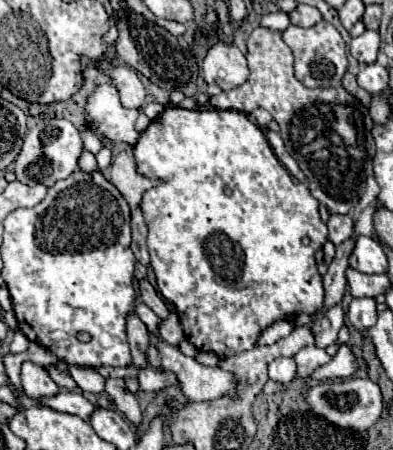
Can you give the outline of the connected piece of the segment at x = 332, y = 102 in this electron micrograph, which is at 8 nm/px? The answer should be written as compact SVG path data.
M256 28L248 36L246 46L250 78L238 88L210 96L210 104L218 110L268 110L280 126L280 136L288 154L306 174L312 196L326 204L330 212L346 214L360 200L366 178L372 174L372 156L376 148L370 134L372 118L368 108L362 106L342 86L304 88L294 78L294 58L280 32Z

